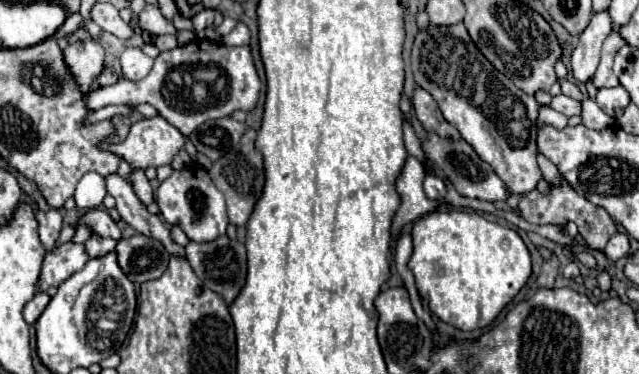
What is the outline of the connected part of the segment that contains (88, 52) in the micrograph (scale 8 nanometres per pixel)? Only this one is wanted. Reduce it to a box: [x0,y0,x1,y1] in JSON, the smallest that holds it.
[65,38,103,92]

